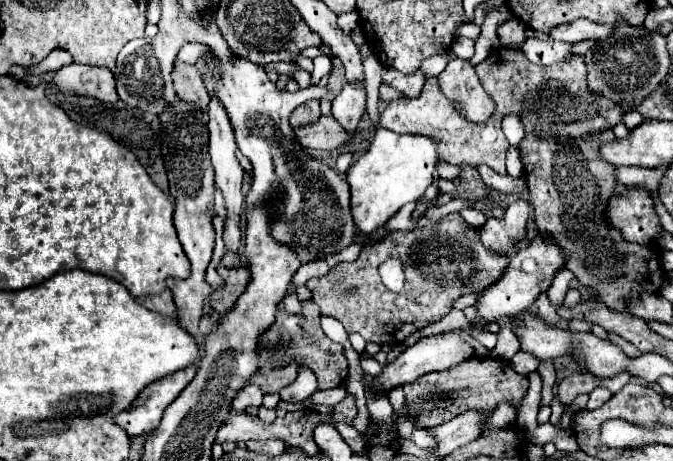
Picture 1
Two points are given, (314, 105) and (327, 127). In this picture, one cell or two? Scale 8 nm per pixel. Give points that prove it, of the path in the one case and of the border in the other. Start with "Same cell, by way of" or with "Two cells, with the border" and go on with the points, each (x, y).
Two cells, with the border (293, 128), (309, 125), (310, 123), (313, 123), (316, 119), (318, 119), (318, 117), (320, 117), (321, 114)

